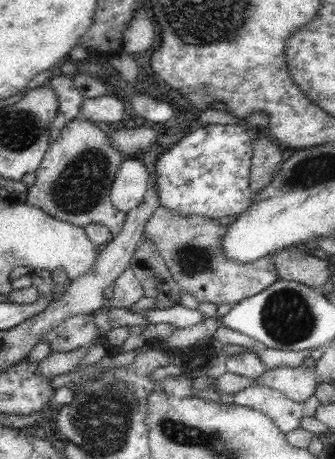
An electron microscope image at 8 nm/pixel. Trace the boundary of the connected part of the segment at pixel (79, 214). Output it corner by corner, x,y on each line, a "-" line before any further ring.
85,118
73,119
72,122
65,124
63,130
54,143
49,145
42,161
35,173
35,184
28,188
26,192
26,203
38,207
43,212
50,214
53,218
63,222
69,222
75,226
85,227
89,224
104,224
108,226
112,238
119,236
127,213
113,208
109,194
116,178
116,173
125,157
121,152
110,144
109,131
100,124
93,124

